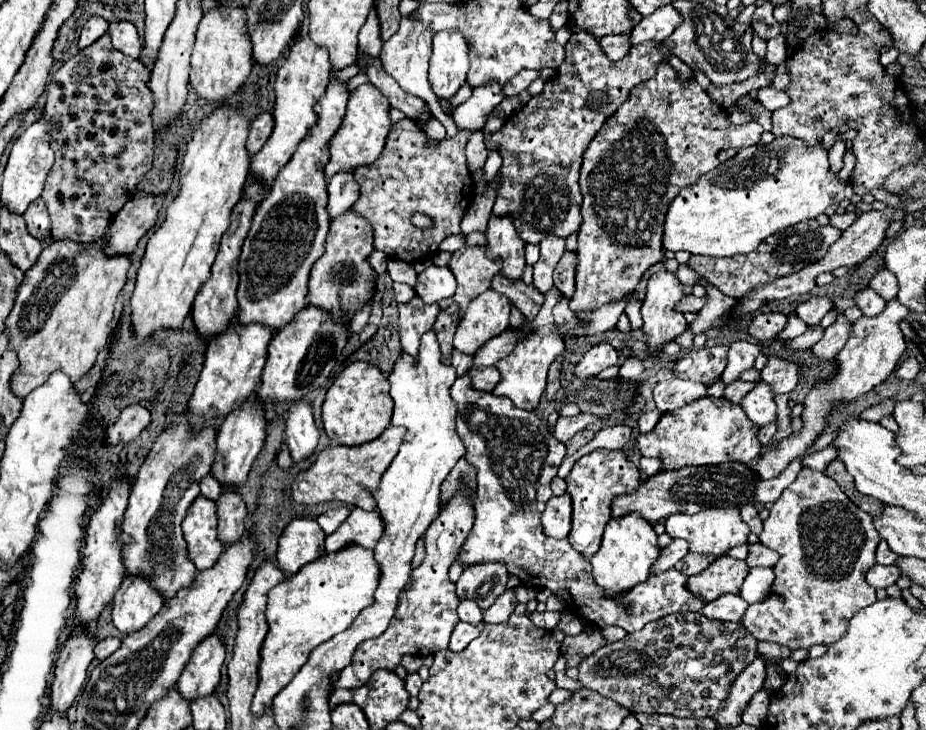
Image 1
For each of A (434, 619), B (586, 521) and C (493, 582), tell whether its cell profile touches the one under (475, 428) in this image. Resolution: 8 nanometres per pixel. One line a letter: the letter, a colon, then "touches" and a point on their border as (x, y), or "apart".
A: touches (468, 534)
B: touches (576, 550)
C: touches (490, 562)

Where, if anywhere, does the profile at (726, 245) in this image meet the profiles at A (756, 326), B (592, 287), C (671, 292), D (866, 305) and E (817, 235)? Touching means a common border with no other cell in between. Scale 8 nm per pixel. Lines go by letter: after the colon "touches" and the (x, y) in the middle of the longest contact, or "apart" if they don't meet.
A: apart
B: touches (671, 201)
C: apart
D: apart
E: touches (757, 245)

